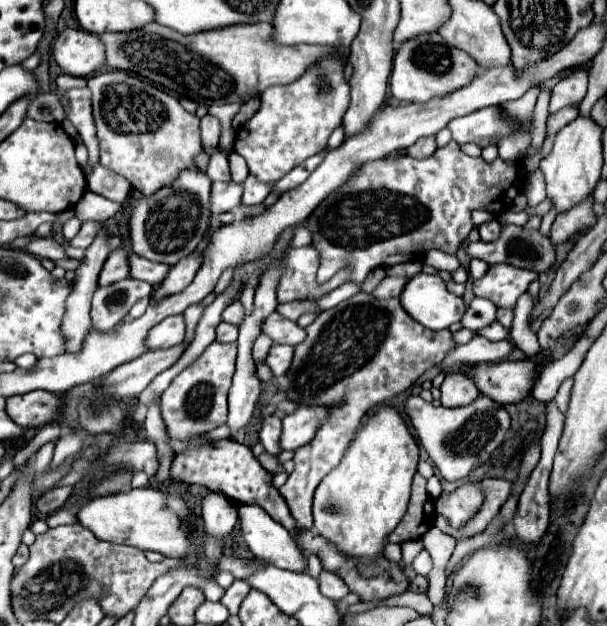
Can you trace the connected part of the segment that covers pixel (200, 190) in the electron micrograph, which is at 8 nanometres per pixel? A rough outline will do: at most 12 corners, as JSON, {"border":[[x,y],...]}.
{"border":[[181,170],[137,198],[133,252],[169,266],[209,230],[209,176]]}

